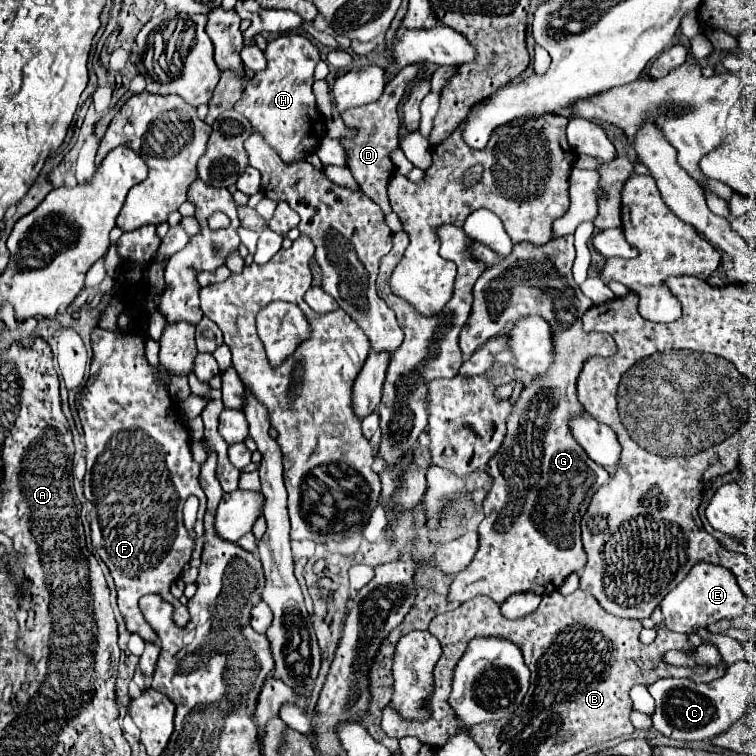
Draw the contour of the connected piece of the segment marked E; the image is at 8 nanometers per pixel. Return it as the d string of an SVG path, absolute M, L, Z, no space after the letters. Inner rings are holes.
M698 562L698 566L694 566L690 574L686 574L686 578L674 590L670 590L670 594L666 594L660 608L666 628L682 634L692 634L694 628L706 628L720 618L736 618L754 612L754 606L744 596L734 574L730 574L730 570L724 566L710 566L710 562Z

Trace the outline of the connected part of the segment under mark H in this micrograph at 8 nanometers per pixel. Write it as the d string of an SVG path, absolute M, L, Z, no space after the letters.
M282 34L280 38L268 42L266 50L266 70L256 72L254 78L246 84L246 90L236 102L236 110L244 114L254 130L258 130L264 142L284 160L294 162L312 154L318 148L318 122L322 120L322 138L324 138L324 118L318 112L316 98L312 92L314 68L320 62L318 48L302 34Z

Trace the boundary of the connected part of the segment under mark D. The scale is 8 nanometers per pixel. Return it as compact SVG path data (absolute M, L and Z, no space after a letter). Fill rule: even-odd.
M388 58L388 66L386 66L386 74L394 74L392 80L386 84L386 90L384 94L372 102L372 104L366 104L366 106L356 106L356 108L350 108L342 114L342 120L348 124L348 126L356 126L358 128L358 136L354 140L342 140L344 142L344 148L346 148L346 154L348 154L348 168L352 170L356 182L360 184L362 192L372 198L384 214L390 214L390 200L388 200L388 194L386 194L386 186L390 182L390 176L394 172L394 164L392 164L392 158L390 154L398 148L398 142L400 142L400 126L402 126L402 118L398 114L398 106L400 106L400 100L402 96L406 94L406 88L408 84L416 82L418 78L422 78L424 74L424 66L422 62L416 62L416 64L410 64L410 66L404 66L400 68L398 72L394 72L394 58Z

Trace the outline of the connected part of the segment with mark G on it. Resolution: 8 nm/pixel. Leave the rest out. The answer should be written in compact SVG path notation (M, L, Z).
M566 234L554 238L542 246L534 246L532 242L518 242L510 256L494 268L486 270L476 286L474 286L474 304L466 326L460 332L460 350L464 358L470 358L476 348L482 346L492 334L502 334L508 322L516 322L526 316L542 316L550 322L556 344L556 358L550 370L524 386L520 398L514 404L514 414L508 420L506 438L498 450L498 454L488 464L488 474L494 478L494 484L484 500L484 520L478 526L480 532L480 548L472 562L456 574L450 584L450 600L466 602L478 594L490 596L496 604L502 604L508 596L518 592L534 592L548 594L562 586L570 572L578 572L586 564L586 552L580 542L580 518L584 516L590 498L594 492L608 480L608 472L590 462L586 452L578 446L568 430L568 418L582 410L576 398L576 378L580 374L582 362L592 356L610 356L614 354L614 338L608 334L586 334L582 330L582 316L592 306L592 300L584 296L580 286L574 282L572 264L574 264L574 234Z

